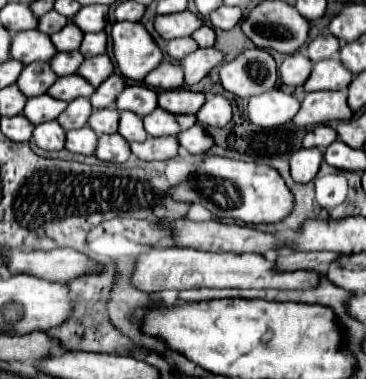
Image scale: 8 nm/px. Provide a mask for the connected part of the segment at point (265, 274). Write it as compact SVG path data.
M154 246L150 252L140 254L132 284L142 292L158 290L188 290L188 288L276 288L276 290L312 290L318 286L320 274L314 270L282 272L260 254L232 254L232 252L200 252L194 248Z

